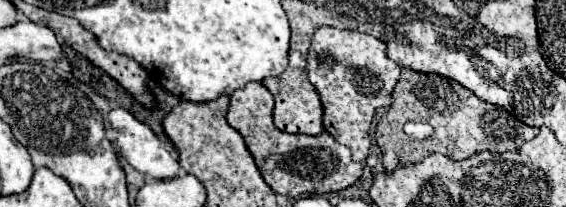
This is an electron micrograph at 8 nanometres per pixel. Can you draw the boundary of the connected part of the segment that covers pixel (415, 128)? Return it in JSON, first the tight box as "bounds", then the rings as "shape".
{"bounds":[403,122,433,140],"shape":[[[407,122],[403,126],[403,132],[407,136],[413,136],[415,140],[427,140],[433,134],[433,128],[429,124],[425,124],[425,122]]]}

